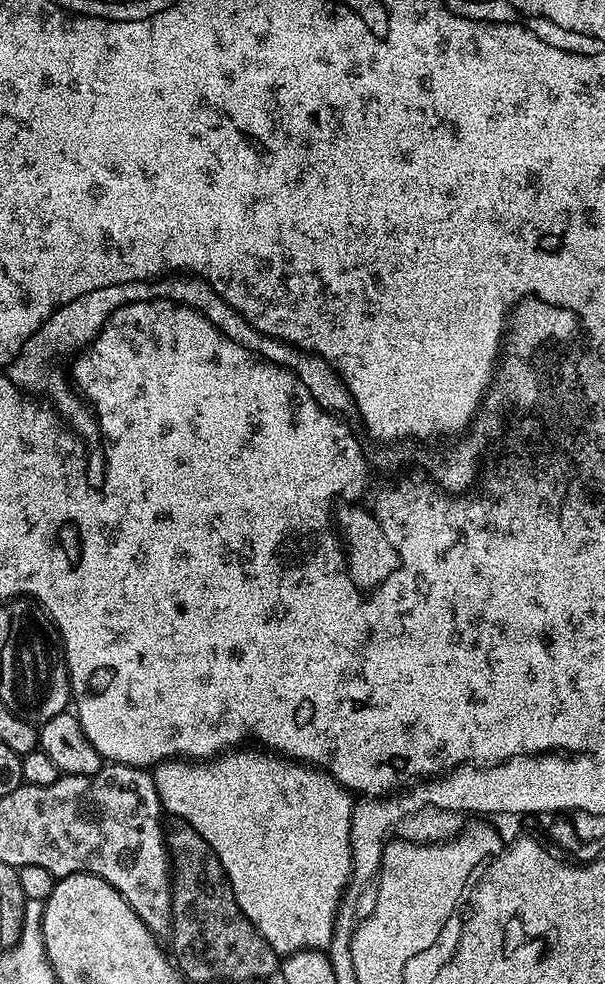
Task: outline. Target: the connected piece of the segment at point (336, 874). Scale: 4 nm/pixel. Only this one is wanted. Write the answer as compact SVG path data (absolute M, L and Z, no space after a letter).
M244 746L239 750L229 750L207 760L195 761L187 758L163 760L162 763L155 765L152 777L158 790L161 809L169 817L171 817L170 815L177 816L177 821L192 827L202 838L206 838L206 842L210 842L214 854L218 854L226 874L230 878L230 886L234 890L234 898L238 898L238 906L242 906L242 914L246 914L246 918L250 918L250 922L254 922L254 926L260 931L262 938L266 938L266 942L270 942L274 951L278 954L291 954L300 952L304 948L327 949L332 942L336 911L352 877L350 828L354 803L353 793L340 785L323 768L314 768L310 764L302 764L288 759L287 756L281 756L267 750L257 750L252 746Z

